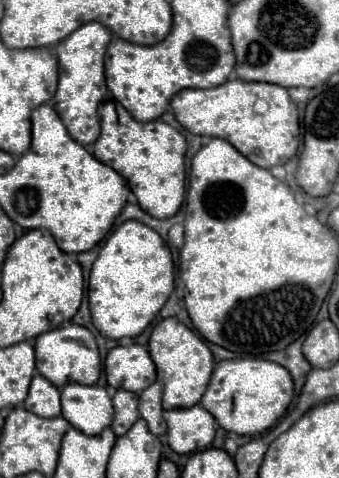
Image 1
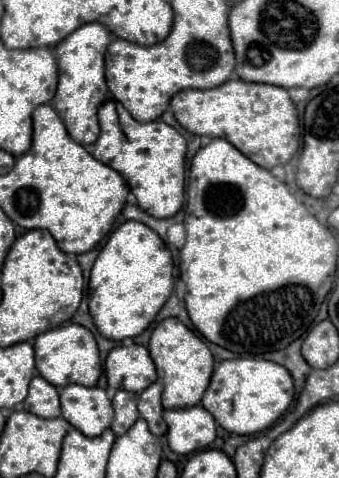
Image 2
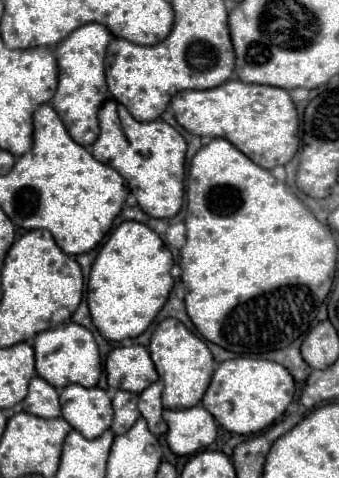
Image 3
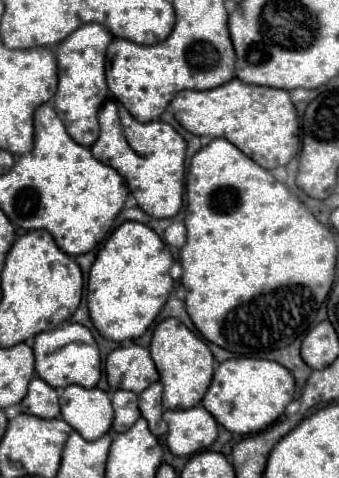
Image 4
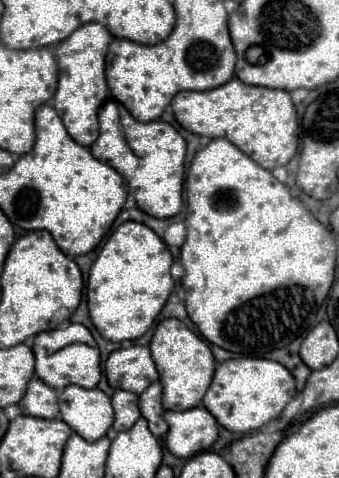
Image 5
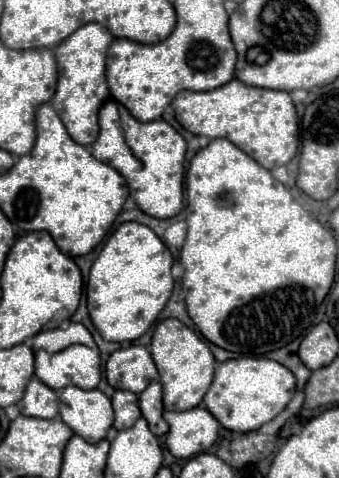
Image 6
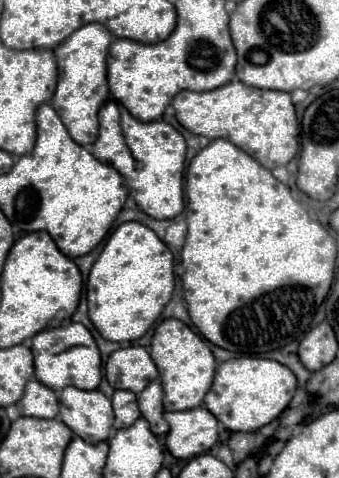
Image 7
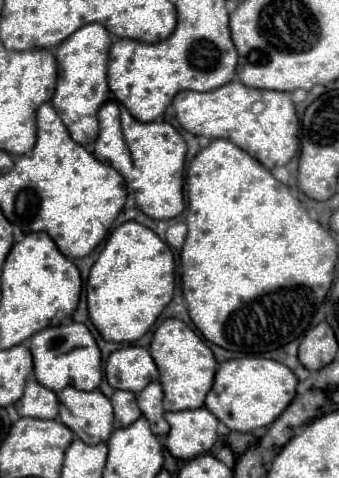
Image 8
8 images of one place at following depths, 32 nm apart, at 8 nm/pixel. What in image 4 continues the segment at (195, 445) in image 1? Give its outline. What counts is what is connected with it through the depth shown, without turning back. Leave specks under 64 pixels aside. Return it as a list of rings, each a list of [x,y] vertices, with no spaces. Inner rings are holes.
[[[204,406],[166,410],[164,420],[168,422],[166,444],[176,456],[192,456],[206,450],[218,436],[218,424]]]

